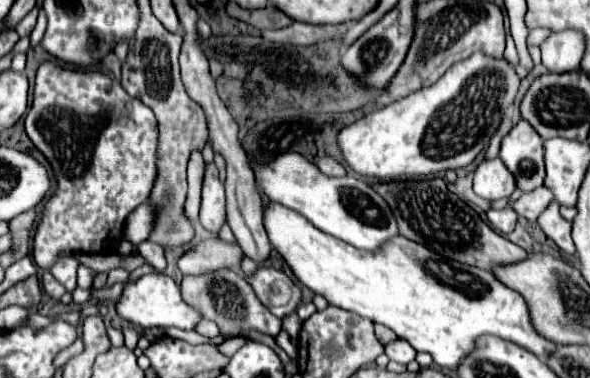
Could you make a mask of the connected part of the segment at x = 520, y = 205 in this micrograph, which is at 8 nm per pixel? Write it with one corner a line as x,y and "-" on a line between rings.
539,187
535,191
529,191
529,193
523,193
517,201
511,201
511,209
525,217
527,221
535,221
537,215
547,207
547,203
553,201
553,193
547,189
547,187

